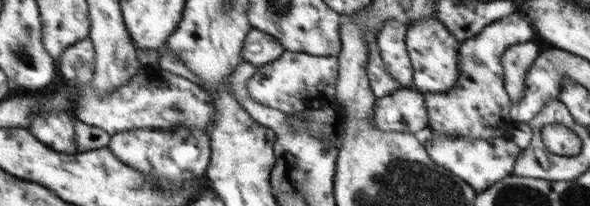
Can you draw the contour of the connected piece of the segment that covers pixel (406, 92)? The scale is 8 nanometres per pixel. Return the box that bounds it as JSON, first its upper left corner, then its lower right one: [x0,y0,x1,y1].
[374,88,429,134]

